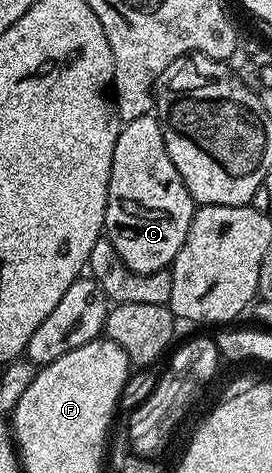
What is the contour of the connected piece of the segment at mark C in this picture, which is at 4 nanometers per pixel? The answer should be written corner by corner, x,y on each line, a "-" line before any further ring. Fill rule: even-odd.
152,115
127,122
118,135
118,143
114,143
104,212
104,233
122,263
135,273
168,269
178,251
182,251
182,243
186,243
197,208
166,151
160,122

